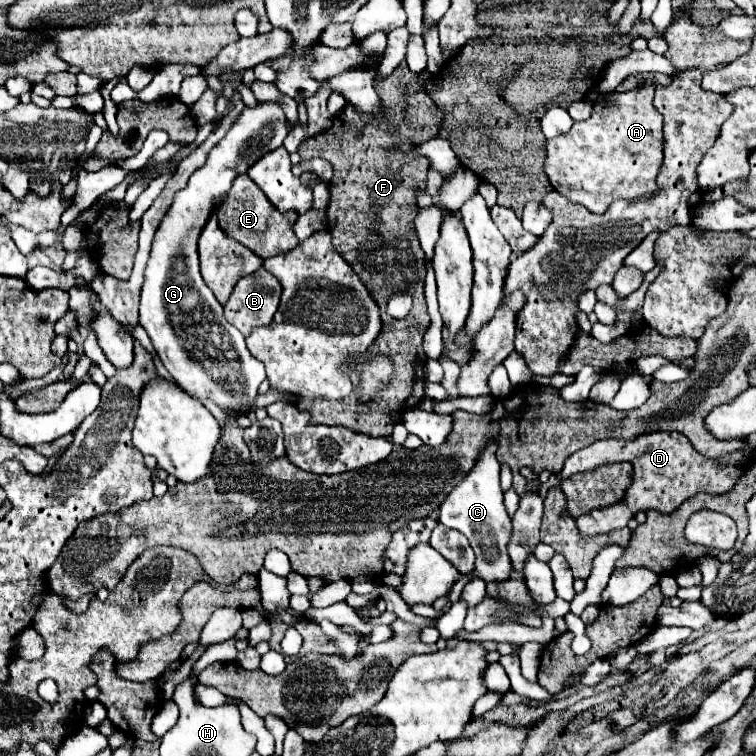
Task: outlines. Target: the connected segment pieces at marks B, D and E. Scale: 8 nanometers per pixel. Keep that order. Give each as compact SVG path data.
M259 268L257 272L243 276L235 290L225 304L225 318L243 334L249 336L249 332L255 326L267 326L273 320L273 314L277 312L281 298L281 284L279 280L269 274L265 268Z
M651 432L649 436L637 436L637 440L597 440L589 448L581 448L573 456L569 456L561 474L563 478L569 478L575 472L586 472L593 470L599 464L623 462L623 460L629 460L634 470L633 481L627 489L625 500L595 510L591 514L579 516L575 522L583 538L625 528L635 512L645 512L653 508L669 514L697 492L711 492L711 494L729 492L735 486L741 472L745 472L745 468L749 468L753 462L745 452L733 452L727 454L725 458L711 460L695 452L691 442L679 432Z
M247 174L235 178L227 196L229 198L225 200L225 206L219 208L219 212L217 212L219 226L223 228L223 232L227 236L235 238L243 246L249 246L249 250L255 252L257 256L261 256L263 260L271 258L275 254L285 254L297 246L299 240L293 232L293 224L297 220L297 214L275 212L275 208L265 200L265 194L249 180Z

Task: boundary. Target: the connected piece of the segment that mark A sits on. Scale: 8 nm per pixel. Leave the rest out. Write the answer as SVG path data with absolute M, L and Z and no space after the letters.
M643 86L643 88L637 88L637 90L629 90L629 92L623 92L623 94L617 94L617 92L611 92L611 94L601 94L599 100L595 102L593 106L593 116L585 122L575 122L570 131L557 138L553 138L547 142L547 162L545 162L545 172L551 180L551 186L565 198L569 198L571 202L577 202L577 204L583 204L589 212L595 212L595 214L603 214L611 202L623 198L623 200L635 200L635 198L641 198L641 196L647 196L647 194L653 194L657 190L657 174L663 166L663 120L661 120L661 114L655 110L653 106L653 94L655 94L655 86Z

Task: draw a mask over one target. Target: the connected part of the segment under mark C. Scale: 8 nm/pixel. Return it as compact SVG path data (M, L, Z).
M489 440L485 448L481 448L481 456L477 456L477 464L471 468L469 476L449 492L445 502L439 506L439 520L447 528L455 528L463 532L475 550L477 562L475 570L469 576L491 580L507 580L511 574L511 560L507 554L507 542L511 538L511 518L503 506L503 490L499 486L499 460L495 456L497 440Z

